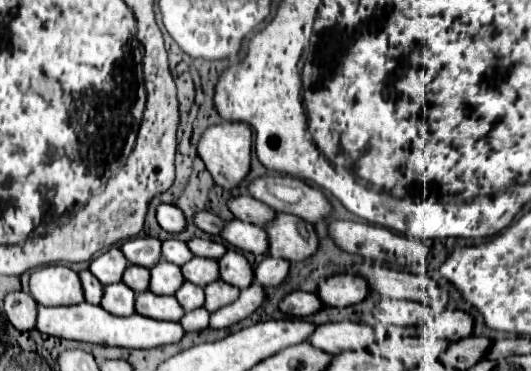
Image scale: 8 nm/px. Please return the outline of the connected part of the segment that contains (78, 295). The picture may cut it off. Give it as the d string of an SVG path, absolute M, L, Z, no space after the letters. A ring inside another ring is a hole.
M64 264L36 268L30 274L28 288L32 298L42 306L64 306L84 300L78 274Z

